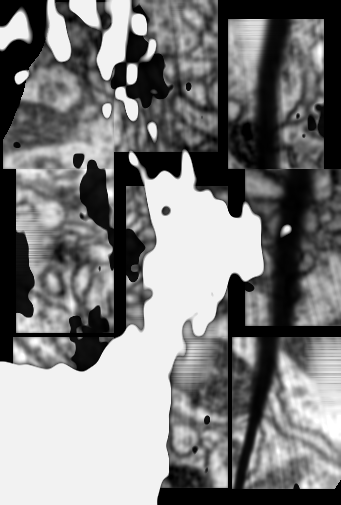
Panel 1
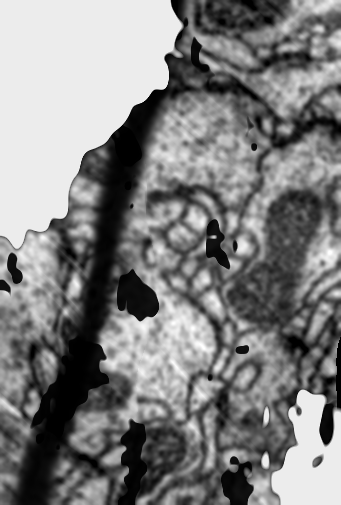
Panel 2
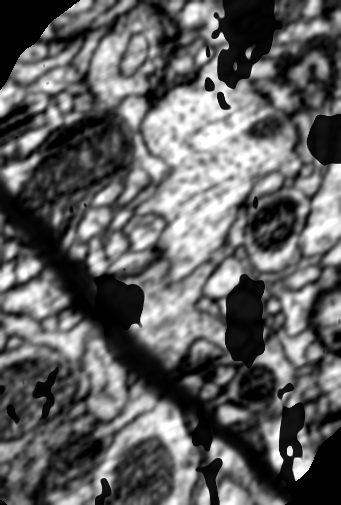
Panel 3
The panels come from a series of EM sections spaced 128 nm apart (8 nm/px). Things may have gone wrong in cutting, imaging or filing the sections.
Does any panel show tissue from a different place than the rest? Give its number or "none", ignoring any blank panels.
none

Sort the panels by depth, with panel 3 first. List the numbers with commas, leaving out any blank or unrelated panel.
3, 2, 1

